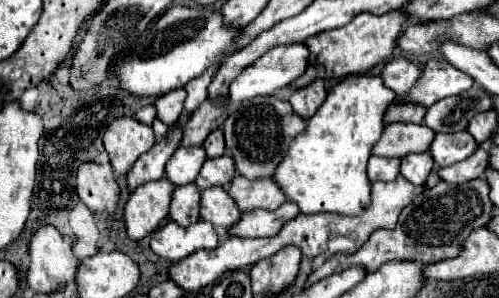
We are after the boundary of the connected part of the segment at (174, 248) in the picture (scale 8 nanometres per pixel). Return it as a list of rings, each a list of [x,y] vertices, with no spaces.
[[[168,221],[164,227],[152,233],[150,241],[150,249],[172,263],[188,257],[198,249],[214,249],[216,245],[216,231],[206,221],[198,221],[186,229],[176,225],[174,221]]]

